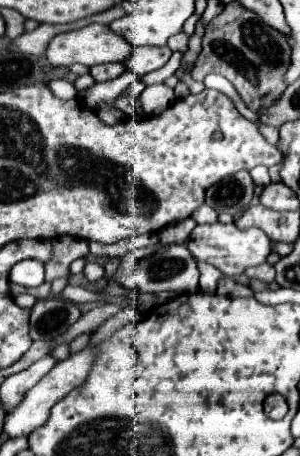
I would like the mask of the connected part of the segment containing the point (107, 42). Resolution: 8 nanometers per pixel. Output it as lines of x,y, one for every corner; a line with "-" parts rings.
88,24
80,30
58,34
48,44
48,50
46,50
46,58
54,66
72,66
76,62
86,66
96,66
104,62
126,62
130,54
132,54
132,44
128,44
124,36
116,34
114,30
110,30
110,26
104,26
104,24

